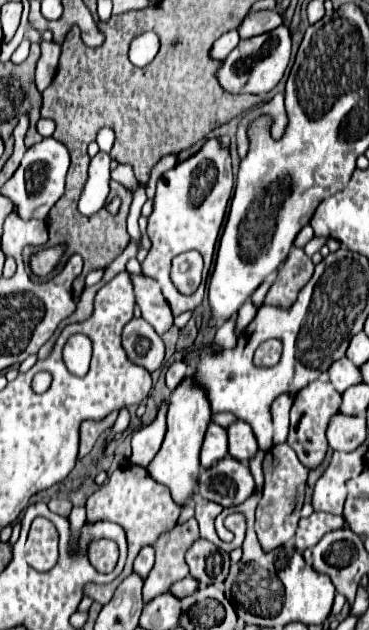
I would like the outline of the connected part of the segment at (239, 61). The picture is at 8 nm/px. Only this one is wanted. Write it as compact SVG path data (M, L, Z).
M285 25L255 35L251 39L241 39L239 45L223 59L221 67L215 71L215 79L229 93L269 93L283 77L291 55L291 35Z

